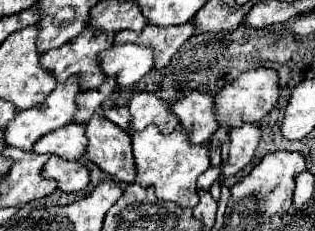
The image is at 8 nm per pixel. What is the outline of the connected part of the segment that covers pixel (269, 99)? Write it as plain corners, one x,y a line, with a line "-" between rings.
259,67
241,73
233,83
225,85
215,99
215,113
221,125
225,127
239,127
243,123
259,123
275,105
279,99
279,75
275,69

